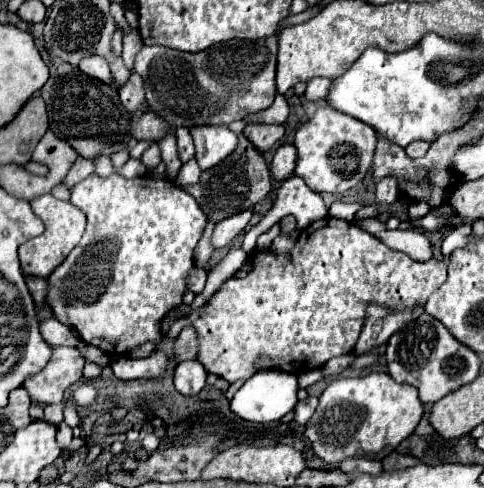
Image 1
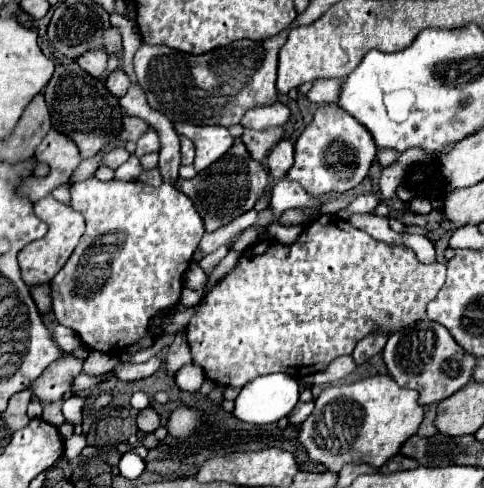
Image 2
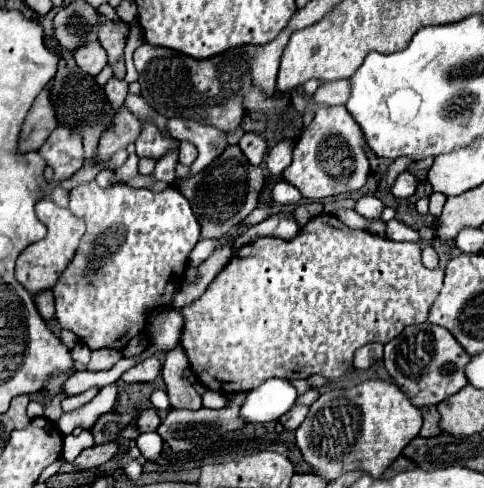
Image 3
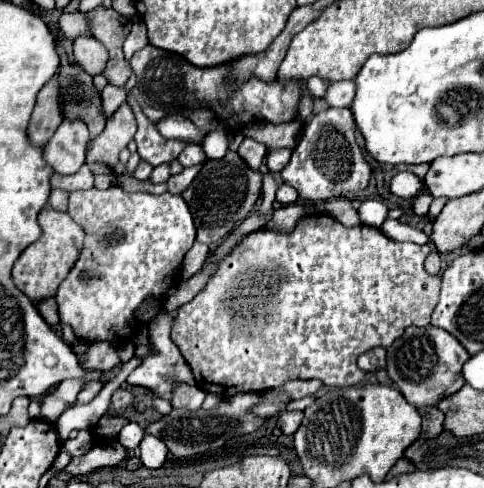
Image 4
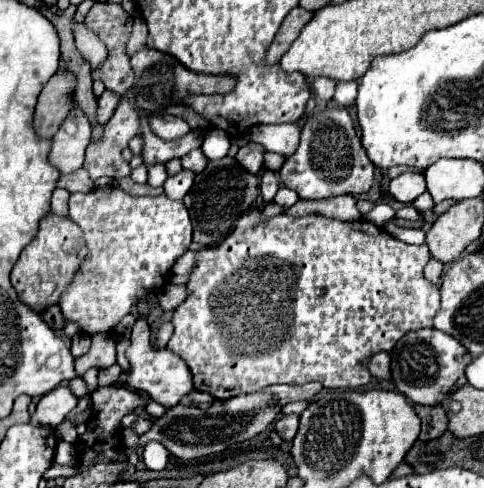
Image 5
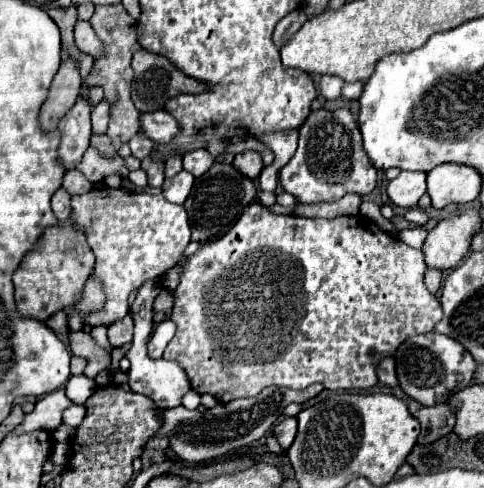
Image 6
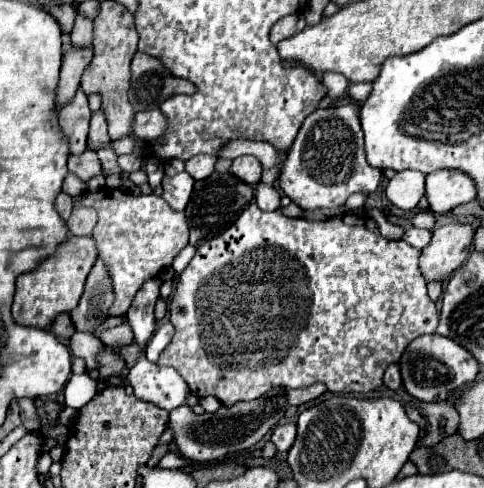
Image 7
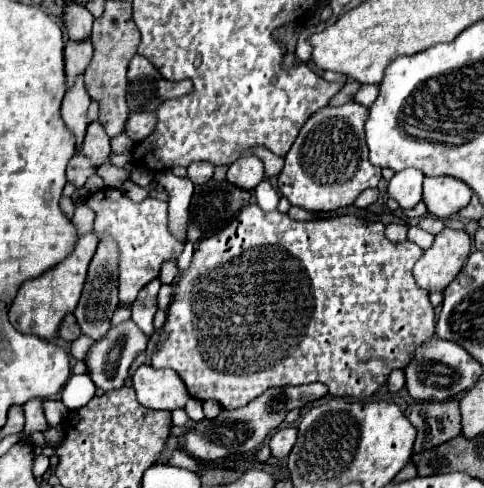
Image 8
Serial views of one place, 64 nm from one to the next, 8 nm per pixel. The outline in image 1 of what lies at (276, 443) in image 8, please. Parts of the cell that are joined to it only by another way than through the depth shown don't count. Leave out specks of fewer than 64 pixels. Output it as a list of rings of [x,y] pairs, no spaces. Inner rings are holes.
[[[306,398],[306,400],[298,402],[294,408],[294,412],[296,412],[294,420],[298,424],[306,424],[312,418],[312,414],[316,412],[316,406],[318,406],[318,398]]]

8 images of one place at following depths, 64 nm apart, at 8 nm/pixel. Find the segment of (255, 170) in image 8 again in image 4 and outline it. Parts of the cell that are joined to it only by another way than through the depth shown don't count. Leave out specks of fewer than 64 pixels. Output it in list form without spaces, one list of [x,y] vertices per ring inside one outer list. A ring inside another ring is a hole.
[[[244,138],[238,148],[238,154],[248,162],[250,168],[256,168],[256,170],[260,168],[266,152],[268,152],[268,148],[262,142],[256,142],[254,138]]]

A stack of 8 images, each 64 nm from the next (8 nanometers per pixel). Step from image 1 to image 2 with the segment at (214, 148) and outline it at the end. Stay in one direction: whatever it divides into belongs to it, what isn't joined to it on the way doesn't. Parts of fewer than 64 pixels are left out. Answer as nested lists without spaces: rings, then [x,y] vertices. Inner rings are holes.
[[[174,124],[174,128],[178,134],[184,134],[190,140],[194,140],[194,146],[196,146],[194,168],[198,172],[214,164],[218,158],[222,158],[234,144],[234,138],[230,136],[228,128],[222,128],[222,126]]]

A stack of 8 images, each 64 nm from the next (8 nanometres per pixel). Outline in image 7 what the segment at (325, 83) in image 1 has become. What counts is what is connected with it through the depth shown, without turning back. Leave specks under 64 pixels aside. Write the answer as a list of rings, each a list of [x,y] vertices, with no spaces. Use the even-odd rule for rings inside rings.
[[[350,84],[348,86],[348,96],[352,100],[356,100],[356,102],[364,102],[368,98],[370,90],[372,90],[372,84],[370,86],[366,86],[366,84]]]

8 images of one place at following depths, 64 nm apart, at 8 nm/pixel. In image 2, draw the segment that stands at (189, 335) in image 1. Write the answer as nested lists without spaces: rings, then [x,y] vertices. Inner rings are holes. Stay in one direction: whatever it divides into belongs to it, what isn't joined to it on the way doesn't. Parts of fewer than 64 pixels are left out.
[[[180,330],[176,334],[176,340],[170,344],[168,348],[168,358],[166,358],[166,370],[170,374],[176,374],[178,368],[182,368],[184,364],[192,362],[192,354],[188,348],[188,340],[186,340],[186,330]]]

